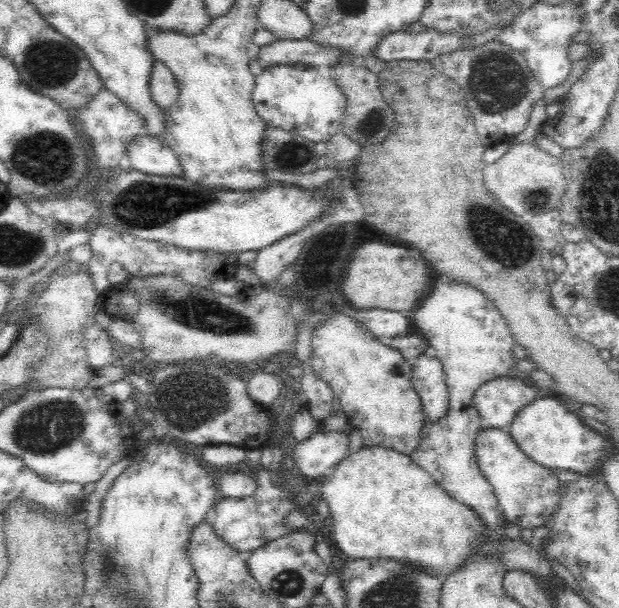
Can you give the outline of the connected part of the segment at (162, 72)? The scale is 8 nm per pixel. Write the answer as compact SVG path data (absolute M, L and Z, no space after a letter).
M154 60L149 80L149 93L159 109L166 110L179 97L178 83L171 70L162 61Z

